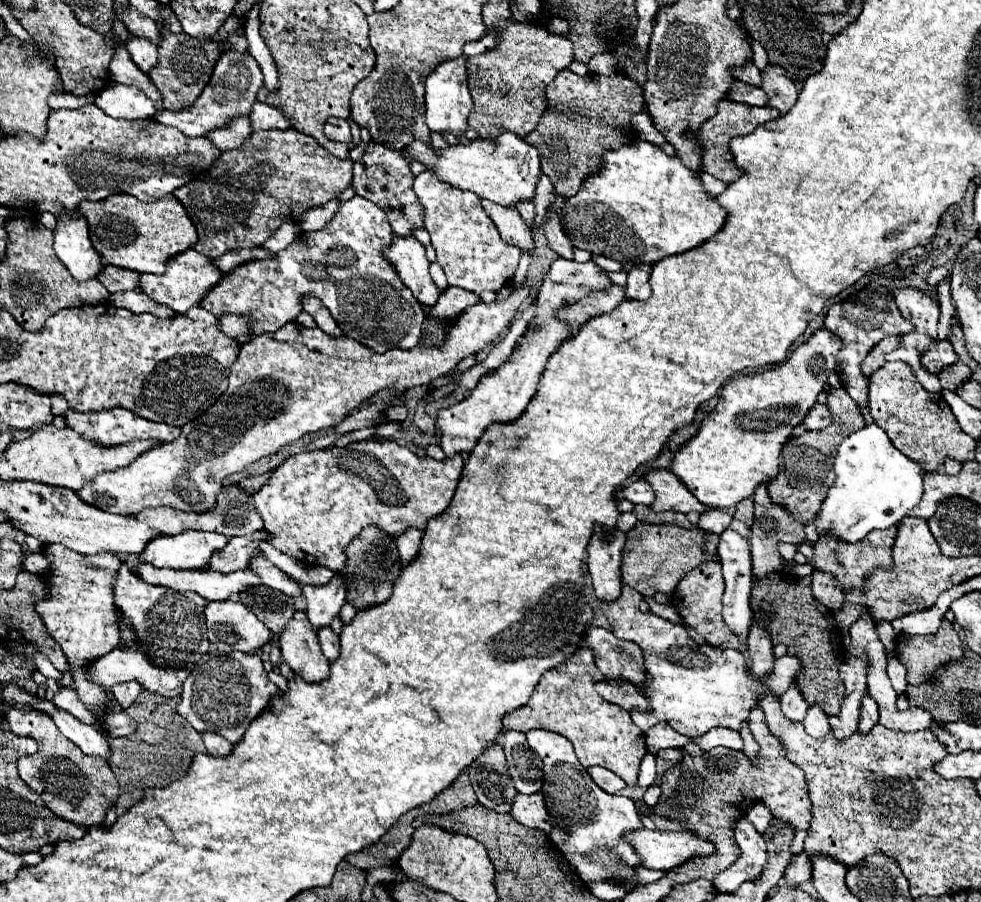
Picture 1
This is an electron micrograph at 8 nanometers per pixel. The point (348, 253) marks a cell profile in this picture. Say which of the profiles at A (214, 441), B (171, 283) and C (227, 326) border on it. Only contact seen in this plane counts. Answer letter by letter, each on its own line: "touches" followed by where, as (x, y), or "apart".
A: touches (374, 350)
B: touches (209, 289)
C: touches (241, 315)

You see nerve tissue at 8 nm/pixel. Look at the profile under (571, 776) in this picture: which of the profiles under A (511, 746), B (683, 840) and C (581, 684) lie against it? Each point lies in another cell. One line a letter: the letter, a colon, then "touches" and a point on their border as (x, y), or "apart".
A: touches (539, 758)
B: touches (632, 846)
C: touches (563, 736)

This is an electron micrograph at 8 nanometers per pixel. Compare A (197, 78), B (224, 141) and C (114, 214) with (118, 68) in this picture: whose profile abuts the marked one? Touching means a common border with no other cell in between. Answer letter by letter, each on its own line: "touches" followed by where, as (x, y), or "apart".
A: touches (156, 89)
B: apart
C: apart

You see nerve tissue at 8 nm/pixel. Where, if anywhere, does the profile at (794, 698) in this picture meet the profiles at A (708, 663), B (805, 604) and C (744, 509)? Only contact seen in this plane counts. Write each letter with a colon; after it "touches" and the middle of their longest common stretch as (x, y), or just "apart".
A: touches (786, 690)
B: touches (802, 694)
C: apart

